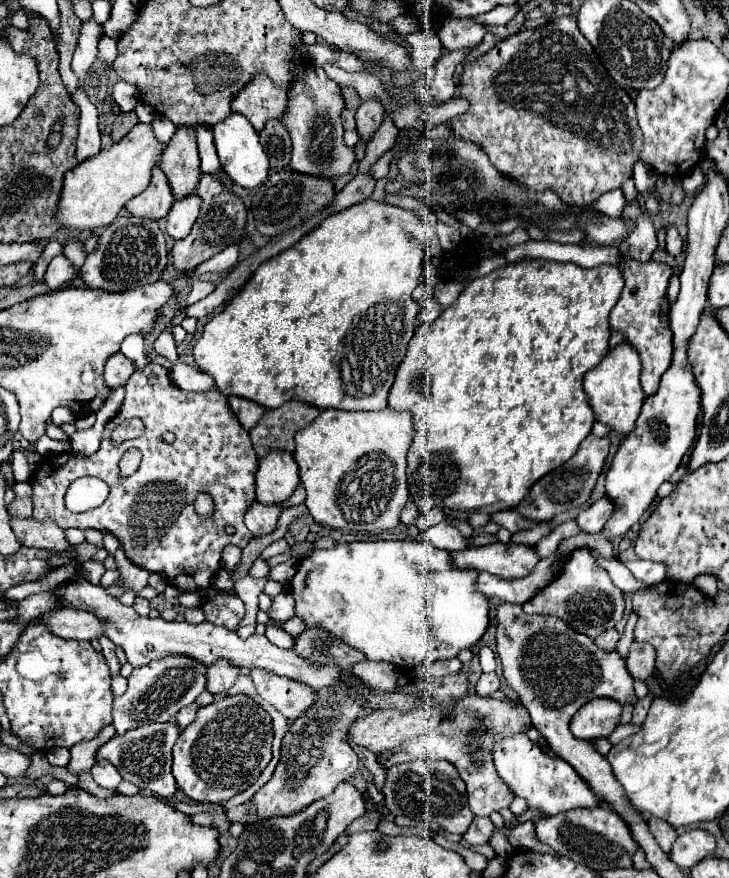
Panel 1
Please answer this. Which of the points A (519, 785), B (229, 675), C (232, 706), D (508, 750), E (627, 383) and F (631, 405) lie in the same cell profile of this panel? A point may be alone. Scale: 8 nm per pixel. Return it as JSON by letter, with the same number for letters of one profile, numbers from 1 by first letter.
{"A":1,"B":2,"C":3,"D":1,"E":4,"F":4}

